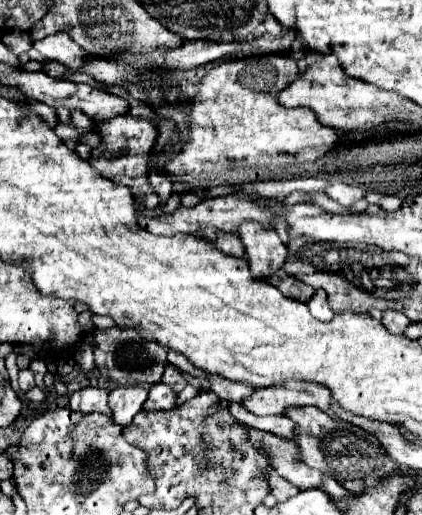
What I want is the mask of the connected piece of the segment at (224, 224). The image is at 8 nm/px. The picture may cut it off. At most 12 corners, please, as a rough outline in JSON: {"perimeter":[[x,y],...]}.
{"perimeter":[[234,194],[204,198],[172,214],[138,214],[154,234],[194,234],[236,232],[242,220],[272,224],[278,212]]}

